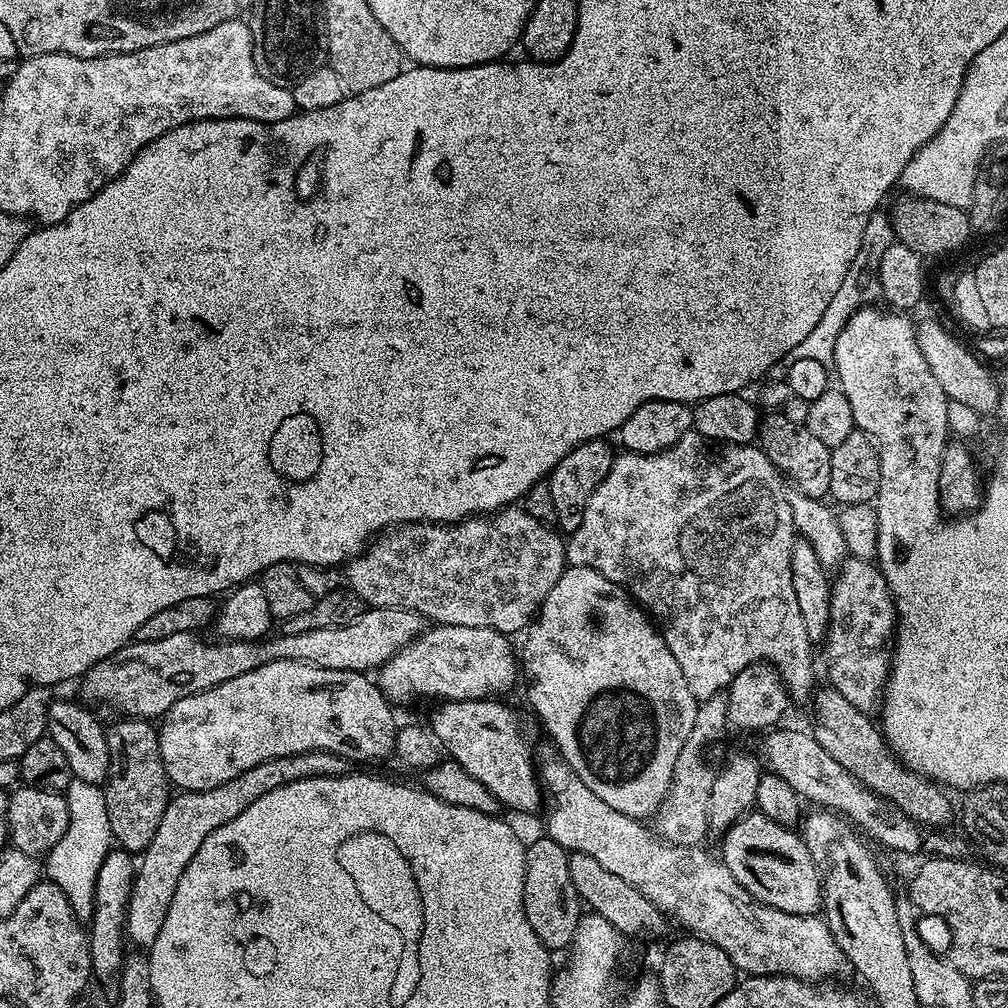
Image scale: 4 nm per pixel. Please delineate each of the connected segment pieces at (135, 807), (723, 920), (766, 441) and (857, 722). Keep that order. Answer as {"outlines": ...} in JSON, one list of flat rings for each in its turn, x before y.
{"outlines":[[[120,718,117,724,109,723,106,731,110,766,108,779,102,787,112,839,125,852,143,854,150,842,154,842,158,822,162,822,170,799,170,781,162,762,160,734,155,723,139,718]],[[559,758,548,760,539,769,543,787,552,795,546,835,569,852,590,854,610,874,630,882,665,917,674,916,691,935,709,940,726,950,730,962,750,976,793,976,799,980,828,982,846,968,844,954,830,934,823,915,786,914,755,900,730,874,723,859,703,852,700,846,665,842,649,833,639,820,618,814,606,806]],[[769,411,760,422,758,446,764,451,766,458,770,458,777,472,796,483,795,491,821,501,829,495,832,449,827,448,819,438,814,438,807,424,790,422,790,418,786,418,783,411]],[[817,687,810,700,810,705,817,711,814,735,822,750,826,750,834,762,846,766,846,770,850,770,850,774,854,774,854,778,862,781,871,792,887,798,893,808,902,810,902,814,909,816,916,824,928,830,947,829,947,824,954,820,954,808,952,812,952,804,947,796,949,793,935,781,911,772,899,756,892,753,883,731,877,721,875,724,871,720,873,717,869,713,846,702,838,690,823,687]]]}

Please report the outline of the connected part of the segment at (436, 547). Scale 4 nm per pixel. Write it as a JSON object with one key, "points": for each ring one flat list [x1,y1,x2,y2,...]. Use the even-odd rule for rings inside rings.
{"points":[[509,506,507,508,501,508,498,512,493,512,491,514,477,514,475,516,470,516,466,520,459,520,456,524,429,524,427,522,423,524,402,524,399,526,393,526,383,534,377,535,375,539,369,543,368,547,360,553,359,556,354,560,347,561,346,569,348,568,348,580,346,576,347,587,351,588,354,594,358,594,363,598,365,605,371,606,373,608,405,608,411,612,419,612,421,616,424,617,425,621,431,622,433,625,437,624,449,624,450,626,482,626,483,628,493,628,499,632,505,634,513,634,512,632,523,633,527,629,528,625,532,623,535,615,539,612,540,607,544,605,544,599,546,594,550,594,550,590,554,590,554,582,558,582,558,578,564,573,566,567,566,540,563,535,555,527,549,526,547,523,539,521,538,518,531,517,527,513,527,510,523,506]]}

